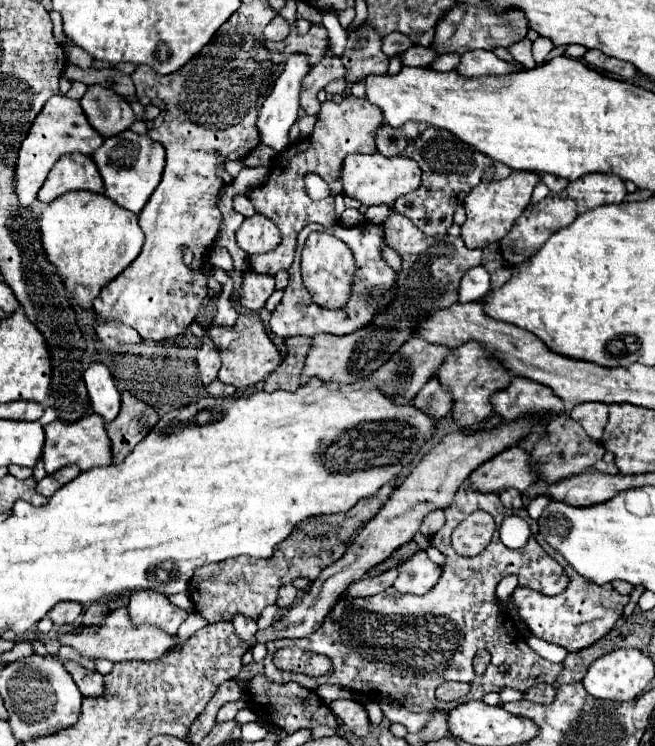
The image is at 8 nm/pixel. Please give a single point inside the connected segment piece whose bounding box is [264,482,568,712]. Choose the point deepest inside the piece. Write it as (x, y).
(401, 647)

